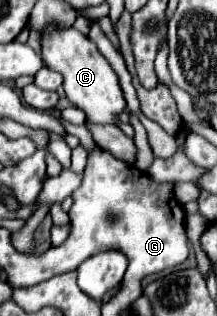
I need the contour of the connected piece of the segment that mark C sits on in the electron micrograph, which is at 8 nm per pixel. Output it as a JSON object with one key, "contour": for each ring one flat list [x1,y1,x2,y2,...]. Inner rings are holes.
{"contour":[[47,27,41,35,41,49,43,49,43,63,49,69,55,69,63,75,63,89,67,99,85,113,85,121,89,125,117,125,121,113,125,111,127,103,123,91,119,87,117,75,107,63,107,59,97,51,95,43,91,43,83,33,77,29,57,31,55,27]]}

